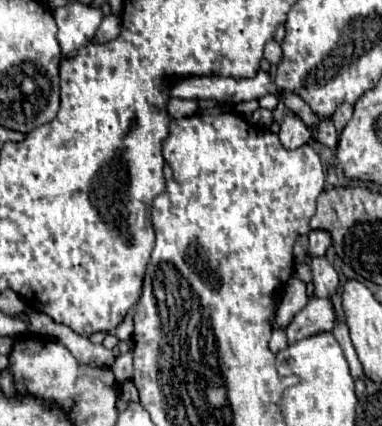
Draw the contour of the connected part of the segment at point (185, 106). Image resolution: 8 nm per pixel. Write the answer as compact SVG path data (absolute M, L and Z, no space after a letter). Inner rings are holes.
M172 99L168 103L168 113L174 117L174 119L180 119L180 117L190 117L198 111L198 101L194 99Z

